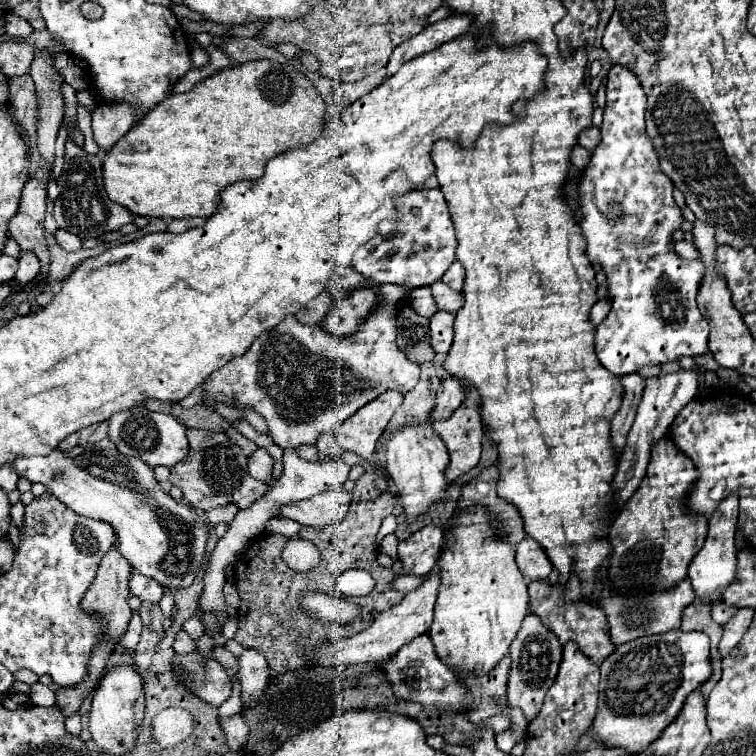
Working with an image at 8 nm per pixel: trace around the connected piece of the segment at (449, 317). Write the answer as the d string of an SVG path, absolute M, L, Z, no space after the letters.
M437 311L431 317L431 347L435 353L447 353L453 343L453 321L455 315L447 311Z

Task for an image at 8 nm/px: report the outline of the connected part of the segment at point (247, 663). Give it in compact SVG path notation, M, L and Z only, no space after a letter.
M243 649L239 657L239 681L241 681L241 701L245 707L251 707L259 701L263 687L267 685L269 665L265 655L257 649Z

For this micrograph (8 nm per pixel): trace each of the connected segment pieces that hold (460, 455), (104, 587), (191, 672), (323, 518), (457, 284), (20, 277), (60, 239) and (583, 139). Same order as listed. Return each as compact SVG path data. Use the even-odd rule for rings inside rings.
M469 387L461 407L457 407L453 411L453 415L449 415L449 419L439 419L439 421L433 421L431 425L437 431L437 435L443 439L443 443L445 443L449 455L451 455L451 463L449 463L449 469L447 469L447 479L449 481L455 481L457 477L465 475L467 471L471 471L479 463L483 427L481 427L481 401L479 401L477 389Z
M113 545L109 549L109 553L105 555L105 559L101 561L101 565L97 569L97 577L95 577L93 585L89 587L89 591L85 593L85 599L83 599L85 611L97 611L107 619L109 639L121 639L121 635L127 629L129 619L131 619L129 575L133 575L133 567L129 567L129 561L125 557L121 557L121 553L117 551L117 545Z
M199 651L185 655L175 653L171 665L179 685L195 693L201 701L219 707L231 695L231 679L227 671Z
M345 489L325 491L305 501L297 501L297 503L289 503L287 507L281 507L281 511L277 511L277 517L287 517L301 525L313 525L313 527L327 525L327 523L341 521L347 515L349 503L351 503L351 493Z
M453 261L451 267L447 269L447 273L441 277L441 281L447 283L455 291L459 291L463 287L463 279L465 279L465 269L463 269L463 265L459 261Z
M31 252L23 253L18 259L18 270L15 276L15 280L25 285L40 272L40 263L36 255Z
M57 229L57 231L53 233L53 237L55 237L55 241L57 241L65 251L77 251L77 249L81 249L81 239L79 239L77 235L69 233L69 231Z
M587 127L585 131L581 131L579 145L583 145L587 151L591 151L599 141L601 141L601 135L599 135L599 129L597 127Z

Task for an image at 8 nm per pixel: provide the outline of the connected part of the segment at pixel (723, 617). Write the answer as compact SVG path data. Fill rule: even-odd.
M725 603L713 605L713 621L719 623L719 625L725 625L735 613L737 613L737 609L731 607L731 605L725 605Z

